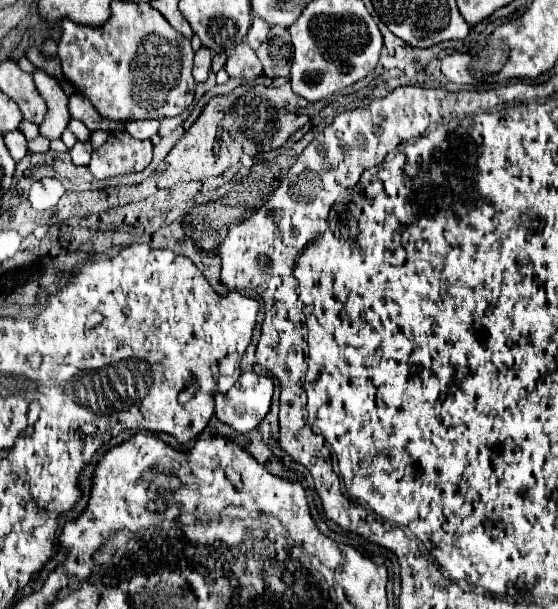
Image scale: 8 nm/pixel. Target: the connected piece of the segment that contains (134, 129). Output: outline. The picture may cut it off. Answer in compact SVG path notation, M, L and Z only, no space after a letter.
M129 120L125 128L133 138L147 140L147 138L153 138L153 134L157 134L159 120Z

